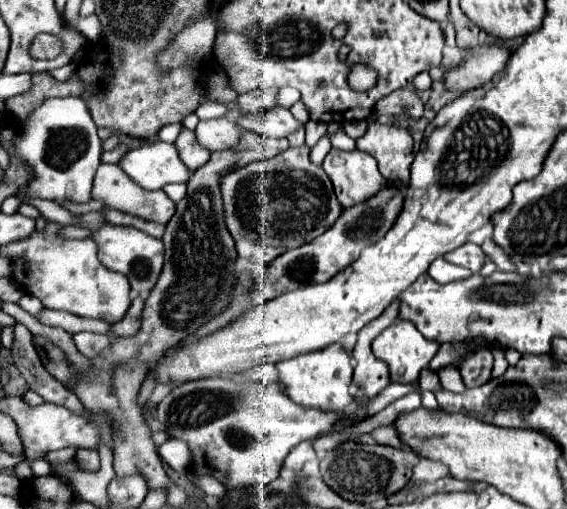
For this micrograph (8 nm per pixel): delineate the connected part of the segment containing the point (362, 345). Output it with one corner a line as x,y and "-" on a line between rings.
393,300
393,304
377,320
373,320
373,324
367,324
359,332
359,340
357,340
357,366
355,366
353,382
361,390
365,390
365,394
369,398
379,394
391,382
389,380
389,368
385,368
385,364
381,364
381,360
377,360
373,356
373,352
371,352
371,340
381,330
391,326
395,320
397,320
397,300

